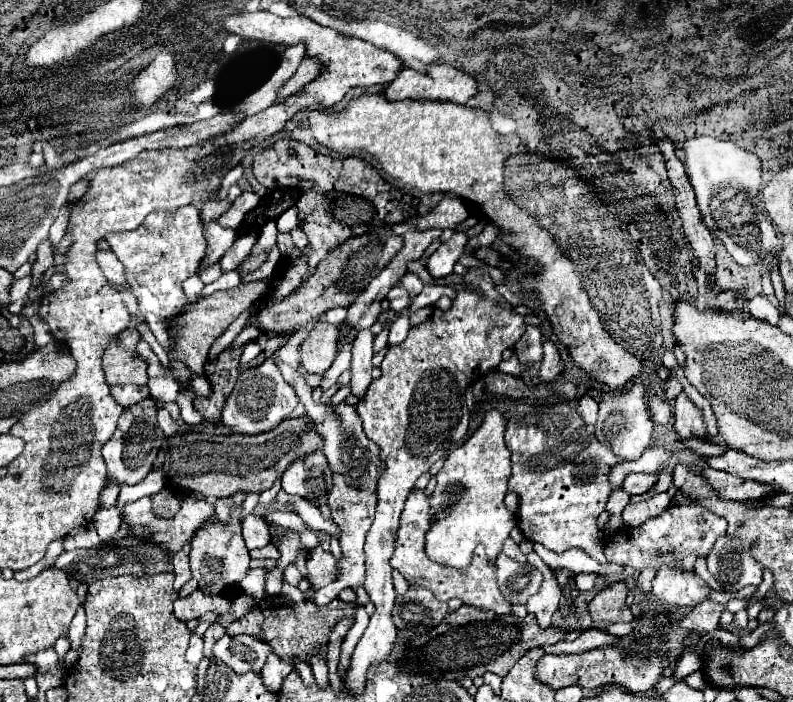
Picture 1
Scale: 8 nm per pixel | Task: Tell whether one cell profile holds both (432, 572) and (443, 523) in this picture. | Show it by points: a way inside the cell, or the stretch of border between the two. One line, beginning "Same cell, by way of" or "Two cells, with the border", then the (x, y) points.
Two cells, with the border (429, 496), (433, 523), (425, 538), (425, 550), (432, 561), (464, 570), (466, 567), (469, 567), (475, 548), (479, 544)

